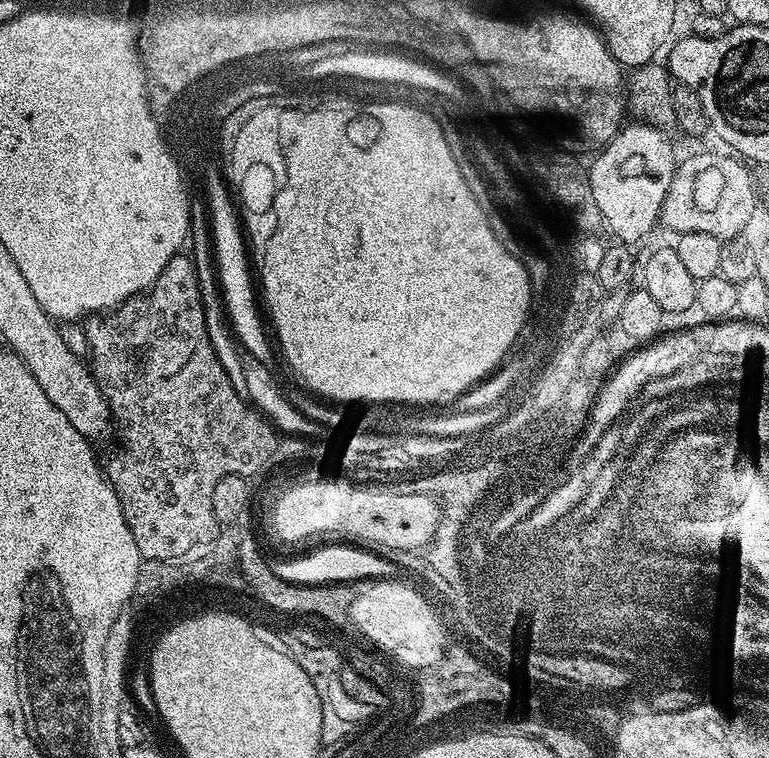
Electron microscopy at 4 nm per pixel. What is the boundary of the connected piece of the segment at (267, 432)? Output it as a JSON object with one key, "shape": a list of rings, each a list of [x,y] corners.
{"shape":[[[177,254],[171,262],[169,262],[165,268],[162,270],[162,274],[158,274],[158,278],[154,283],[152,283],[151,288],[148,289],[147,292],[138,295],[131,296],[130,299],[124,301],[123,304],[120,305],[119,308],[113,308],[103,314],[96,314],[91,317],[87,321],[88,324],[88,352],[92,355],[92,360],[90,359],[90,371],[92,373],[92,379],[95,380],[97,386],[102,390],[102,394],[106,398],[106,402],[108,403],[108,409],[112,411],[112,415],[114,417],[114,428],[120,431],[120,444],[124,449],[121,450],[117,456],[112,456],[108,460],[106,460],[106,475],[108,477],[108,481],[112,483],[113,490],[118,494],[118,502],[122,506],[122,514],[126,518],[126,526],[130,530],[130,534],[134,534],[134,542],[138,546],[138,550],[140,551],[141,557],[145,561],[148,560],[156,560],[152,562],[176,562],[181,558],[187,557],[184,556],[187,554],[191,548],[196,548],[199,544],[207,544],[211,545],[213,543],[213,531],[217,528],[217,524],[215,522],[215,512],[214,512],[214,488],[218,485],[218,482],[225,478],[224,472],[229,472],[230,475],[238,475],[240,472],[251,472],[255,471],[259,473],[261,470],[266,468],[266,458],[270,457],[270,454],[273,453],[274,448],[276,446],[273,438],[272,438],[272,427],[273,425],[269,423],[267,419],[245,397],[238,391],[234,390],[234,386],[230,382],[230,378],[226,374],[226,370],[222,370],[222,362],[218,362],[218,354],[214,350],[214,346],[210,342],[210,334],[208,333],[208,323],[206,322],[206,314],[204,313],[204,303],[202,302],[202,298],[200,297],[200,283],[198,282],[198,274],[196,273],[196,265],[193,263],[191,259],[187,255]]]}

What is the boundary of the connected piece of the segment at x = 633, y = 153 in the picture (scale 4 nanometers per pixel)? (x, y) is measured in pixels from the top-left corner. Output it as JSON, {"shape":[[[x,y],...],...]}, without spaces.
{"shape":[[[632,122],[629,128],[621,127],[601,147],[605,148],[593,158],[592,165],[587,165],[588,192],[594,208],[619,243],[636,246],[643,236],[651,234],[652,227],[657,227],[662,202],[678,163],[678,156],[672,153],[672,144],[664,132],[655,124]]]}

